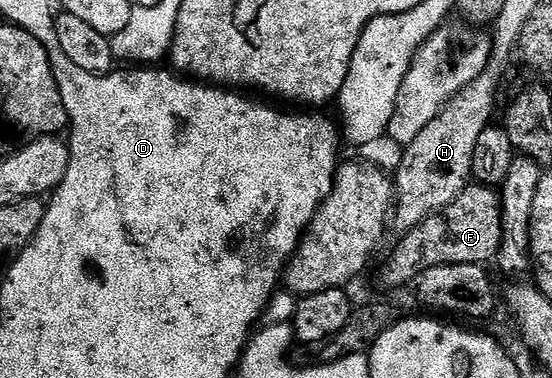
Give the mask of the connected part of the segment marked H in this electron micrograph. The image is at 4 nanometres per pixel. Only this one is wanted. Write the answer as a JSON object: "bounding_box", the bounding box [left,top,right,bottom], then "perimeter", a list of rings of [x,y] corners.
{"bounding_box":[392,76,496,234],"perimeter":[[[479,76],[476,77],[405,147],[401,166],[394,174],[398,203],[392,216],[393,227],[395,224],[402,234],[417,229],[425,219],[455,202],[471,183],[474,148],[491,125],[496,109],[490,100],[490,92],[484,92],[486,85]]]}

